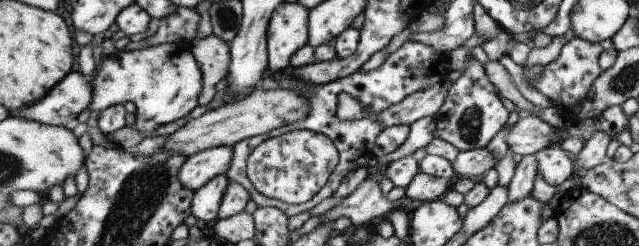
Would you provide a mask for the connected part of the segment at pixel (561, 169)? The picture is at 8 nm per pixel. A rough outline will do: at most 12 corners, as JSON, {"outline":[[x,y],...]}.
{"outline":[[560,142],[536,154],[539,174],[550,185],[562,185],[575,173],[575,161]]}

